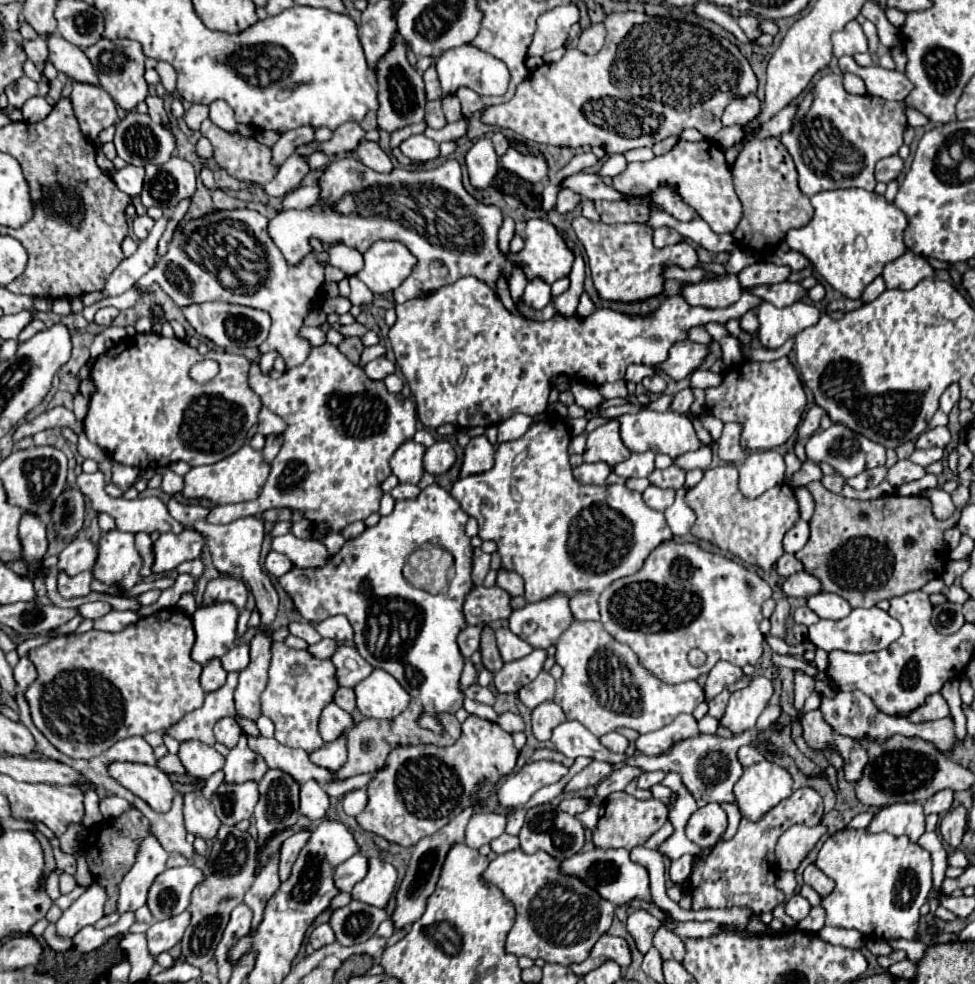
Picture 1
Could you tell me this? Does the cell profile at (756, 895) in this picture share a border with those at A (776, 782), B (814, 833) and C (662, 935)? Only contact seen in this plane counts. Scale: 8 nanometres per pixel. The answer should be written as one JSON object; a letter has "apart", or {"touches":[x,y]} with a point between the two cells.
{"A":{"touches":[767,810]},"B":{"touches":[782,834]},"C":"apart"}

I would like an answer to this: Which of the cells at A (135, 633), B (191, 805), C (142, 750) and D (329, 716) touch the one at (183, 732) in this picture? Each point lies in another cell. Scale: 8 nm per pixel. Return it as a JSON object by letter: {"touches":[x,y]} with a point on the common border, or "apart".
{"A":{"touches":[186,714]},"B":"apart","C":"apart","D":"apart"}

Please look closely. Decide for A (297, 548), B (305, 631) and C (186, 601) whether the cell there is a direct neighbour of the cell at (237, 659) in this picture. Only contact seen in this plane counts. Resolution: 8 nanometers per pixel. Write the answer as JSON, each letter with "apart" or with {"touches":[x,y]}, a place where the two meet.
{"A":"apart","B":"apart","C":"apart"}

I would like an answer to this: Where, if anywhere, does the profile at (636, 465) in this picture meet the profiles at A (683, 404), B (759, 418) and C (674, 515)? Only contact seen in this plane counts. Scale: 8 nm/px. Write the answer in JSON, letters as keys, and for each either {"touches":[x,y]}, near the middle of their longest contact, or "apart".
{"A":"apart","B":"apart","C":"apart"}

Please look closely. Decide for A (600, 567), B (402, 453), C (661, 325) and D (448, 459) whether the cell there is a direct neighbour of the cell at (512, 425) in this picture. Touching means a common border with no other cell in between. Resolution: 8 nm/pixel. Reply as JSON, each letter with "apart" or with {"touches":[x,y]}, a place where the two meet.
{"A":{"touches":[519,436]},"B":"apart","C":{"touches":[515,414]},"D":"apart"}

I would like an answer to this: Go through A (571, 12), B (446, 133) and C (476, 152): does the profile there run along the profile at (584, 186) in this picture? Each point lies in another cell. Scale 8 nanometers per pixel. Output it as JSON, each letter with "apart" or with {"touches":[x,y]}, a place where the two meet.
{"A":"apart","B":"apart","C":"apart"}

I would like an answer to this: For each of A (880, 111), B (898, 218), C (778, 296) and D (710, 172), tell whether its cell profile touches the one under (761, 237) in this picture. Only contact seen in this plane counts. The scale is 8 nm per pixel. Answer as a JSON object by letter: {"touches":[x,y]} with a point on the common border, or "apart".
{"A":{"touches":[795,167]},"B":{"touches":[806,223]},"C":"apart","D":{"touches":[736,196]}}

